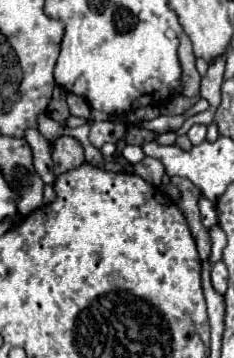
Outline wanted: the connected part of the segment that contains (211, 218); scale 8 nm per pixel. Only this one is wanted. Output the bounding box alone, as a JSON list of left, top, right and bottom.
[199,198,217,230]

